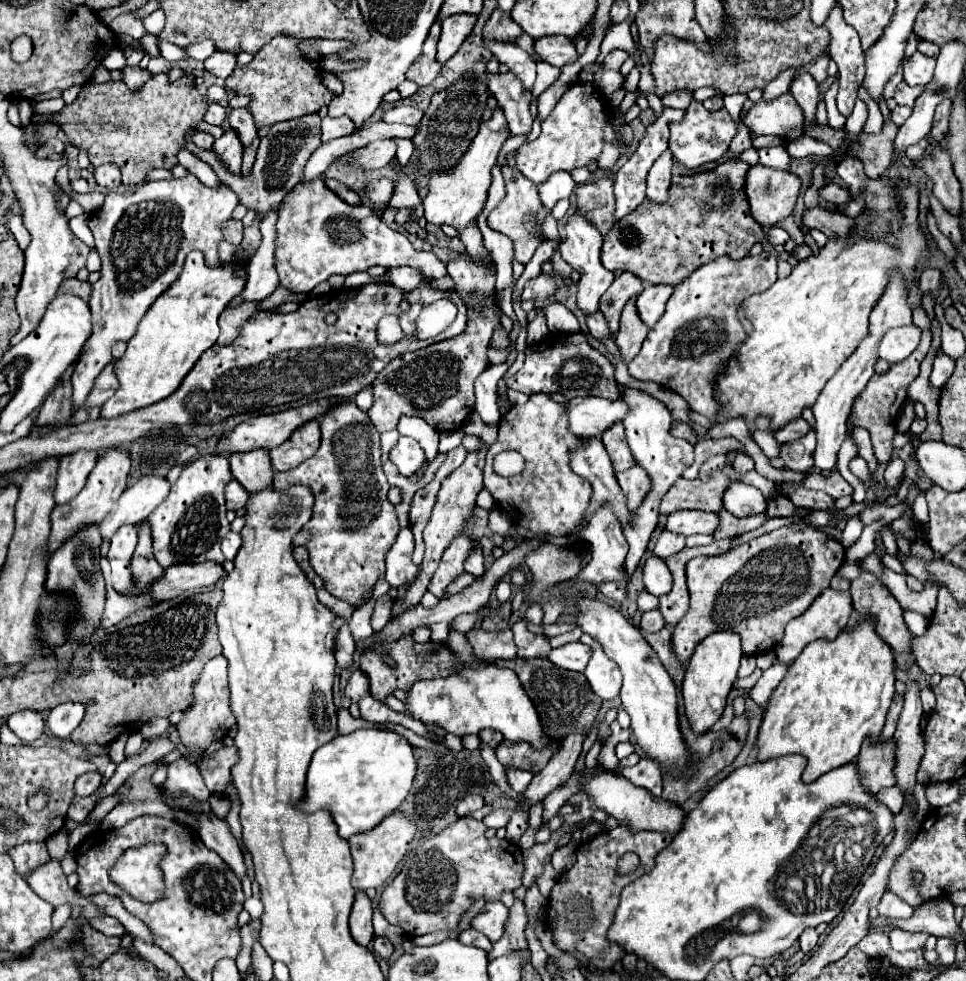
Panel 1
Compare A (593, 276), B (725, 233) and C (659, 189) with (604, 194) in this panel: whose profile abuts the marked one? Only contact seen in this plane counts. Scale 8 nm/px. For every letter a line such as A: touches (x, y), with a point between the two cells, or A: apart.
A: touches (590, 222)
B: touches (610, 229)
C: apart

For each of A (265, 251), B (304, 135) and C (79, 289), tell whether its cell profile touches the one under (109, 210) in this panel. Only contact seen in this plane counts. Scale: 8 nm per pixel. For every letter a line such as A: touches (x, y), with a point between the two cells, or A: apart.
A: apart
B: touches (231, 189)
C: touches (90, 293)

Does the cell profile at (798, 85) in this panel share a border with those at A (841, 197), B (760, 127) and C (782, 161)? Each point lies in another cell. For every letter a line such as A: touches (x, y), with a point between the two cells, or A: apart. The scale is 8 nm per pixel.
A: apart
B: touches (798, 106)
C: apart

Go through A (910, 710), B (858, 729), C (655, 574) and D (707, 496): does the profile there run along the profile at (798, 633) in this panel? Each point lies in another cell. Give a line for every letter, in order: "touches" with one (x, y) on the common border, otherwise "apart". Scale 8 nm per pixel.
A: apart
B: touches (814, 641)
C: apart
D: apart

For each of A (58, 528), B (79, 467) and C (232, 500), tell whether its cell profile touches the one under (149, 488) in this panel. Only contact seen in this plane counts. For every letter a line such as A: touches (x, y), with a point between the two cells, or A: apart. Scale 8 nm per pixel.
A: touches (113, 504)
B: apart
C: apart

